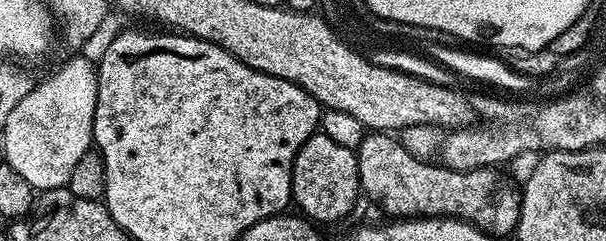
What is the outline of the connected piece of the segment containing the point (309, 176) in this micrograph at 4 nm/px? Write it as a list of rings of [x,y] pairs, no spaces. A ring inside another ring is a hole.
[[[311,135],[294,158],[290,194],[293,206],[298,206],[297,210],[315,224],[340,222],[360,200],[360,173],[356,152],[344,149],[344,145],[336,145],[336,141],[327,135]]]

